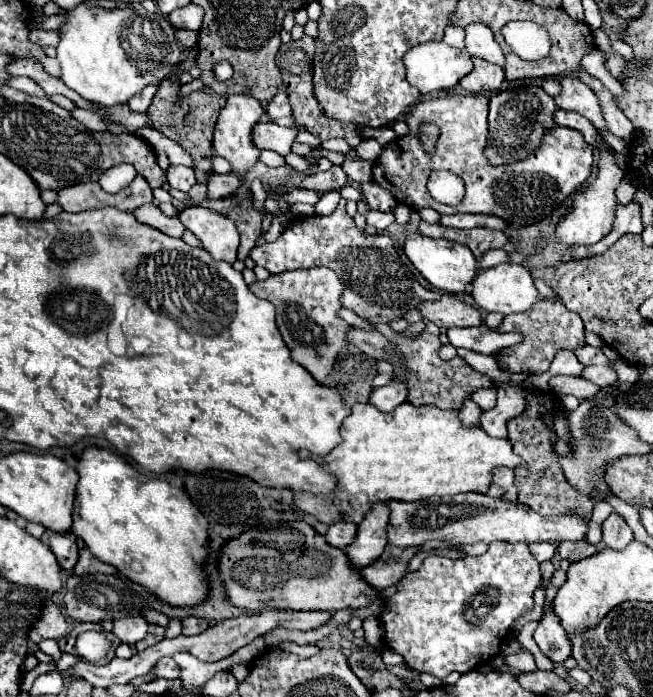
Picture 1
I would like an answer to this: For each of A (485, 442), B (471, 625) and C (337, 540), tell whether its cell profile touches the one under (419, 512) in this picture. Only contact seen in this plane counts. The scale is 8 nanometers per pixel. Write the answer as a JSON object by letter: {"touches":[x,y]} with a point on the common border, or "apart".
{"A":{"touches":[437,495]},"B":{"touches":[508,542]},"C":"apart"}

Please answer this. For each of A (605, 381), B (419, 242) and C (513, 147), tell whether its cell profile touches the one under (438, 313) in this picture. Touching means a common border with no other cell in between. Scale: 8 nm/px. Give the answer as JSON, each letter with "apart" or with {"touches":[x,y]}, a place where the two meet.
{"A":"apart","B":{"touches":[451,293]},"C":"apart"}

